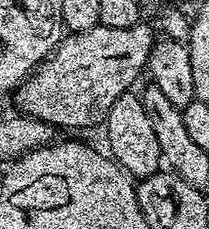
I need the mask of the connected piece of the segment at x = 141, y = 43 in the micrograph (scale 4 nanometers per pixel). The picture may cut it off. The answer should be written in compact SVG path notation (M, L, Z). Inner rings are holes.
M142 21L127 29L100 26L87 29L87 33L66 34L53 54L17 87L16 110L32 119L47 121L55 129L104 124L111 105L148 68L155 34L147 23Z

